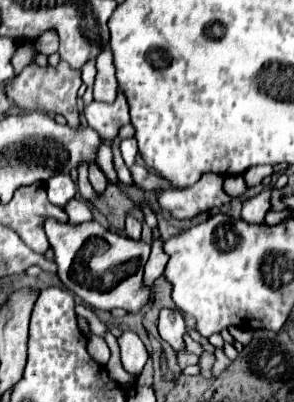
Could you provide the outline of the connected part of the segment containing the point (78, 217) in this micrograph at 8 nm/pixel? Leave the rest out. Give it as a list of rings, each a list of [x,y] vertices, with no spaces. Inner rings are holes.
[[[78,197],[70,199],[68,205],[64,207],[64,211],[68,213],[70,217],[70,223],[72,225],[78,225],[78,223],[86,223],[86,221],[92,221],[92,211],[90,211],[90,205]]]

